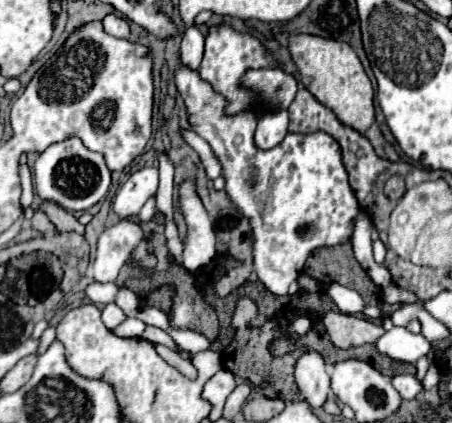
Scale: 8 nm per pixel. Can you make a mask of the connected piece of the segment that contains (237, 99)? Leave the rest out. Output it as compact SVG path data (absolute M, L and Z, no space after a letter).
M224 24L216 26L208 32L206 52L204 52L204 60L202 60L202 66L200 66L200 76L204 80L208 80L212 84L212 88L230 102L228 108L226 108L228 114L234 114L234 112L240 112L240 110L260 110L256 94L242 90L238 86L238 78L248 68L266 68L266 66L274 68L278 64L274 62L274 58L264 50L264 46L256 38L240 34L240 32L224 26Z

